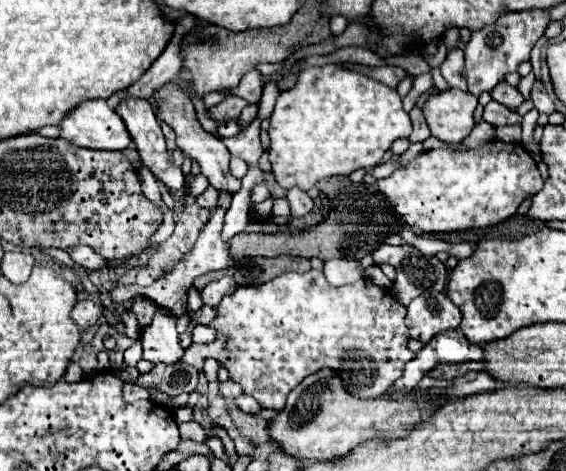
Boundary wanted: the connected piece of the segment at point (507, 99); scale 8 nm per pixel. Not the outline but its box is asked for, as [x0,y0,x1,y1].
[491,82,525,108]

